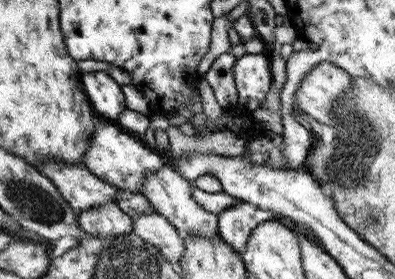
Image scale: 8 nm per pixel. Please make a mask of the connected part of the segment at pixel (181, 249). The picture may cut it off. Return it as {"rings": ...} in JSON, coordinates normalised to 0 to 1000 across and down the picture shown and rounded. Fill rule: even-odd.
{"rings":[[[400,760],[352,767],[332,781],[334,824],[367,867],[403,889],[428,939],[456,935],[468,907],[468,860],[448,839],[448,821]]]}

